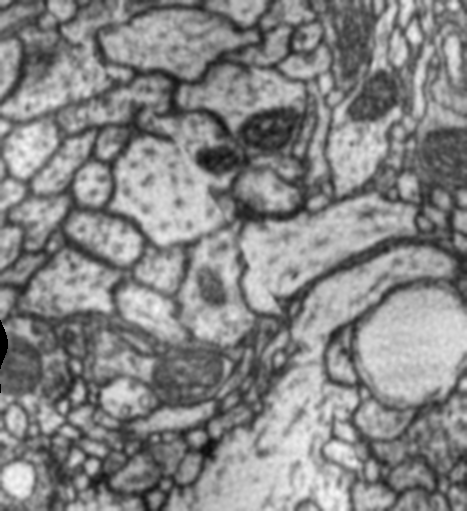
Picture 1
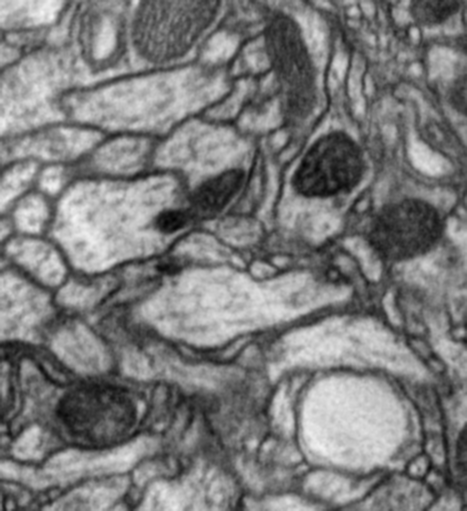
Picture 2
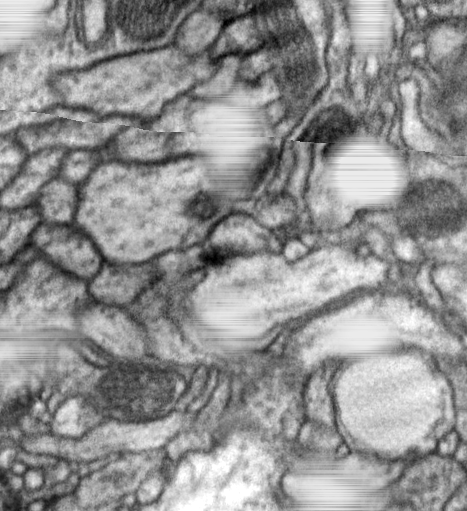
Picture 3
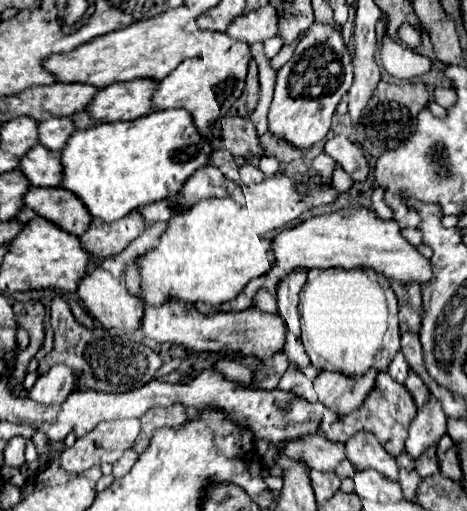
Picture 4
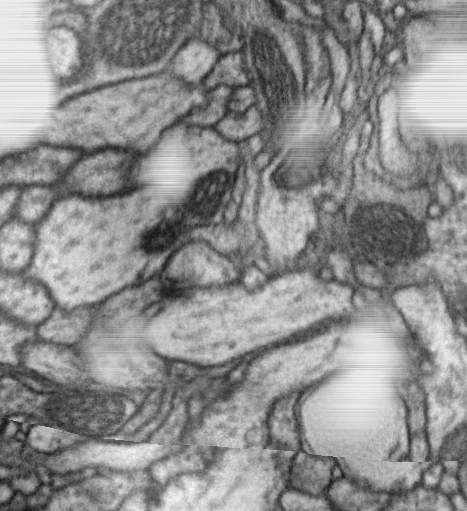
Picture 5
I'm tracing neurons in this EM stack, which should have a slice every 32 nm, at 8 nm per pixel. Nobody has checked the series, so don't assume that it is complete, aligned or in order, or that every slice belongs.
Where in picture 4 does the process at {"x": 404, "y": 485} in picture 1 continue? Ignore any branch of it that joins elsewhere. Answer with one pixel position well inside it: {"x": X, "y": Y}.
{"x": 364, "y": 452}

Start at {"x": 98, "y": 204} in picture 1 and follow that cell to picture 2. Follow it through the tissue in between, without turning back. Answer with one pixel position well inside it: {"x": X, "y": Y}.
{"x": 31, "y": 215}

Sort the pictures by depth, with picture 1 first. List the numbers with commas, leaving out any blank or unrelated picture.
1, 5, 3, 2, 4

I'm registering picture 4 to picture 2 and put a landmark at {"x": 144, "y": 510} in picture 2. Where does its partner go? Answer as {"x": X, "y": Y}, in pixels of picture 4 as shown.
{"x": 149, "y": 456}

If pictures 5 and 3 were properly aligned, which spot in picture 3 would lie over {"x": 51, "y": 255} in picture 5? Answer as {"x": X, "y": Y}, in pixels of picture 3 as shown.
{"x": 92, "y": 213}

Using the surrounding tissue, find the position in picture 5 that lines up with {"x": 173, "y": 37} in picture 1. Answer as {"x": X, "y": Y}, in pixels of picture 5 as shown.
{"x": 126, "y": 111}

